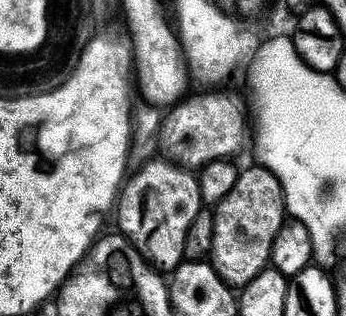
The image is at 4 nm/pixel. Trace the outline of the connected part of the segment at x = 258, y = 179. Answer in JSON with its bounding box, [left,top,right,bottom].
[209,165,288,289]

